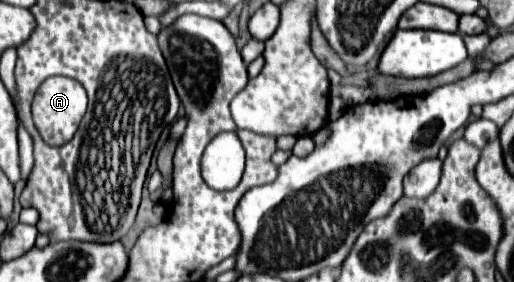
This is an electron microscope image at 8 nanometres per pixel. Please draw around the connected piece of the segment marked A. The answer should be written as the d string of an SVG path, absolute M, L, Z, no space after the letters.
M50 77L50 79L46 79L40 85L38 97L34 97L34 103L32 103L34 123L36 123L36 129L40 131L42 139L48 145L68 143L68 139L72 139L72 135L76 133L76 127L80 125L80 119L84 117L86 105L88 105L86 91L74 79L68 79L68 77Z

